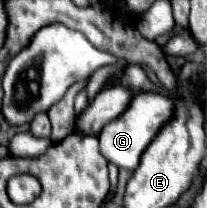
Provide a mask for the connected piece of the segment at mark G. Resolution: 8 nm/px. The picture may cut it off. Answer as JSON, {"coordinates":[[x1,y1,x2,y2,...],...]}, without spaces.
{"coordinates":[[142,92,132,100,128,110,120,118,116,118,104,126,104,130,98,136,100,138,100,152,104,154,106,160,114,162,118,168,136,170,140,164,142,152,156,138,160,128,166,122,170,122,172,116,174,116,174,100,172,98,168,98,160,92]]}

